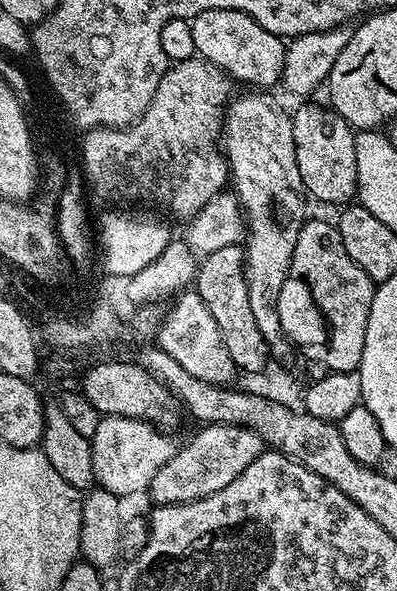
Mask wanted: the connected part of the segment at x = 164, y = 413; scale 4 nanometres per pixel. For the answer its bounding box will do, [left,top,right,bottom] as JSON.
[84,362,178,428]

